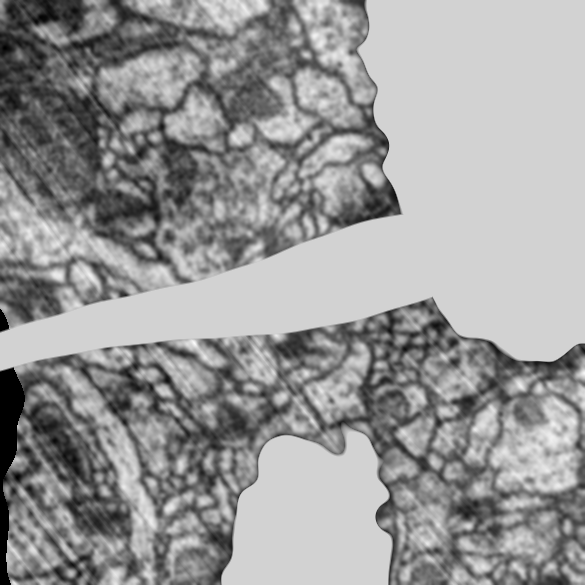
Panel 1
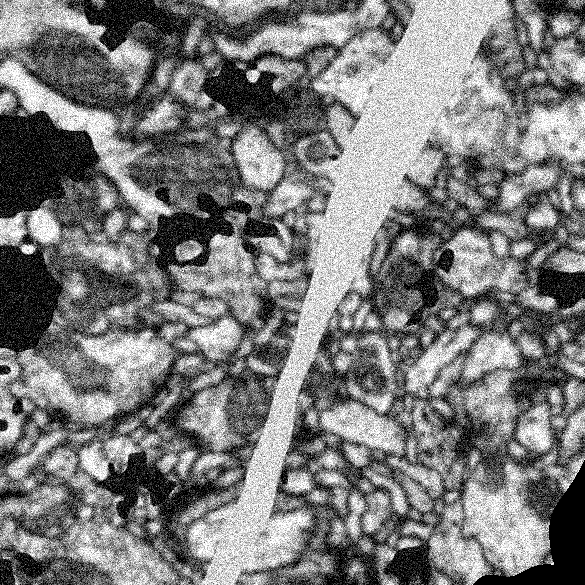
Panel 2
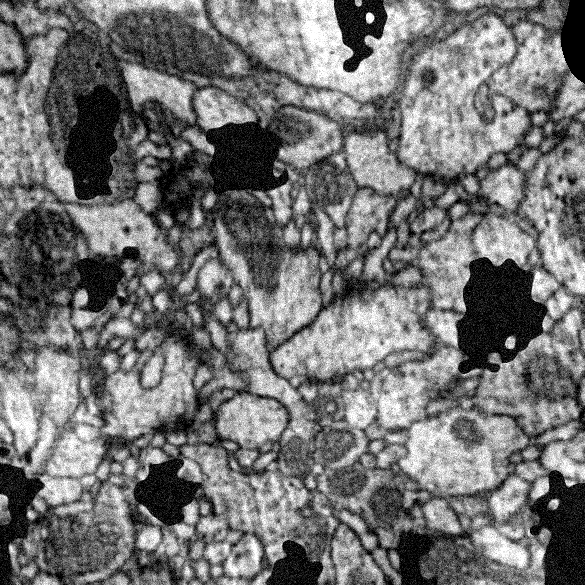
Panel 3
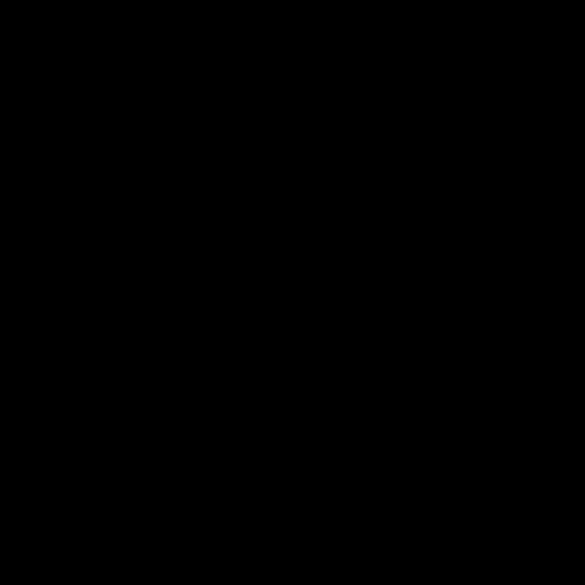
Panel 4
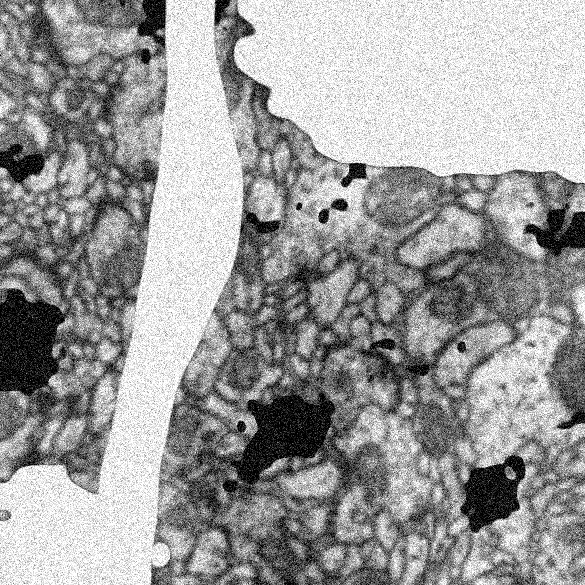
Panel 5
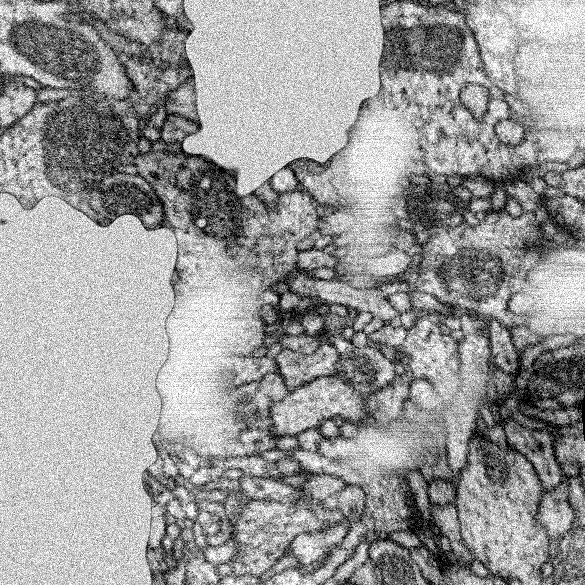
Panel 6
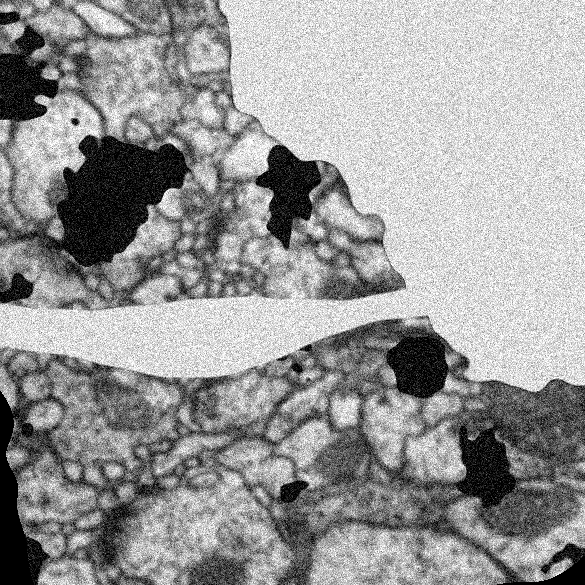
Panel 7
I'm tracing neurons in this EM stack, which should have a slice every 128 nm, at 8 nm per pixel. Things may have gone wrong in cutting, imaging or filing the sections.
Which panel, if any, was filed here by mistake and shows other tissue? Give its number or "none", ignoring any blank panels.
none

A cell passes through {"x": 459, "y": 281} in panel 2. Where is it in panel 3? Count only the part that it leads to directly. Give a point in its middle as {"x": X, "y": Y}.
{"x": 460, "y": 281}

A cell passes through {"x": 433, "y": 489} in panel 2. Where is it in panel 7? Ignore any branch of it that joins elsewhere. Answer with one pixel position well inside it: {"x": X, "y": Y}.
{"x": 202, "y": 141}

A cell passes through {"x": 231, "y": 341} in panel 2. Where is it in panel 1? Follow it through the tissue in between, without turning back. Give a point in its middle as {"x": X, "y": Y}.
{"x": 189, "y": 378}

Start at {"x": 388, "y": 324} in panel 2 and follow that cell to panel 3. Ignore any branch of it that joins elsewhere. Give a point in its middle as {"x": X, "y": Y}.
{"x": 368, "y": 212}

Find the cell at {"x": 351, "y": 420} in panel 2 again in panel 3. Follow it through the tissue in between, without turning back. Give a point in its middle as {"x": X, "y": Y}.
{"x": 251, "y": 421}

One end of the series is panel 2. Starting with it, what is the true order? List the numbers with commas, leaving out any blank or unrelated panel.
2, 5, 6, 1, 7, 3

